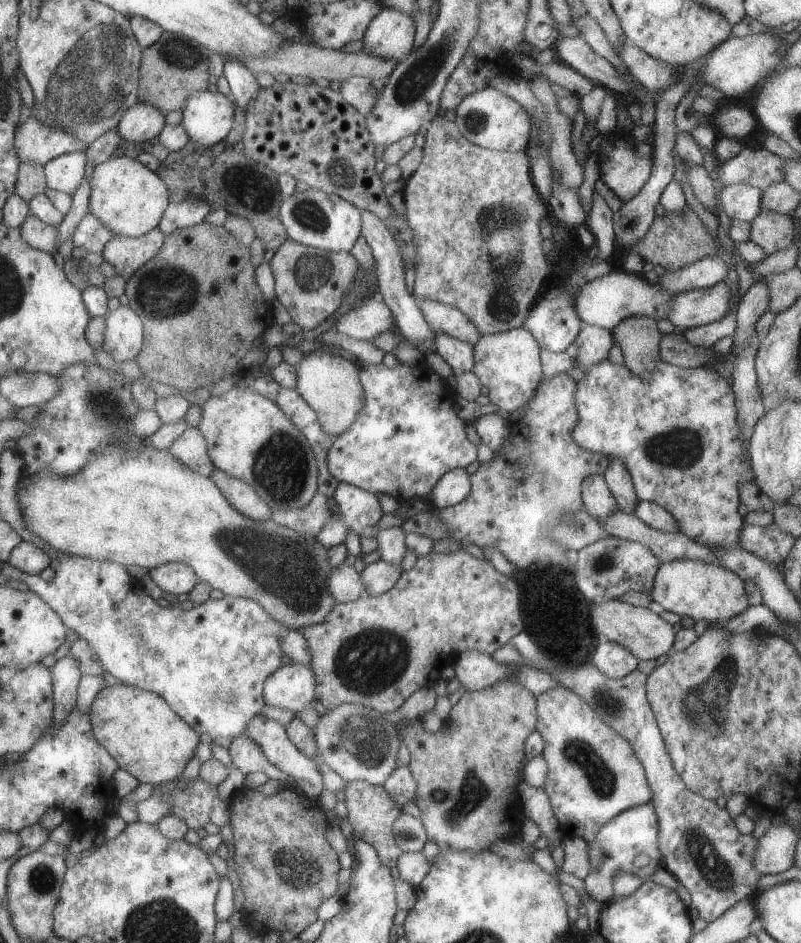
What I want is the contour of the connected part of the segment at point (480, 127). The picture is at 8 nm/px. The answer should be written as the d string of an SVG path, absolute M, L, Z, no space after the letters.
M485 88L466 96L456 108L456 126L460 134L476 146L496 151L525 151L530 146L532 118L520 102L504 96L496 88Z

